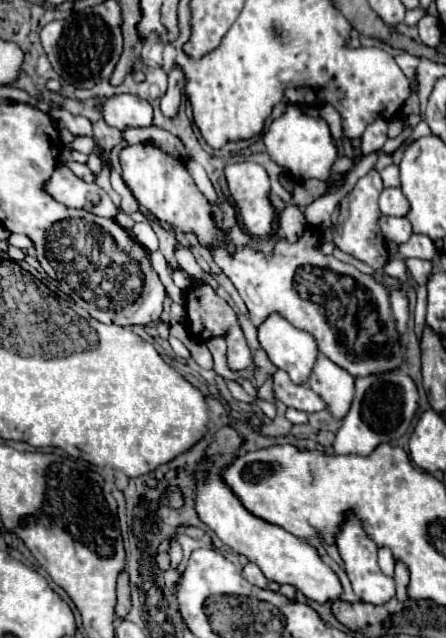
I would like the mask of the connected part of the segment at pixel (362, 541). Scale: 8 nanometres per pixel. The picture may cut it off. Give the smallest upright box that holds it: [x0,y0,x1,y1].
[336,511,396,605]

